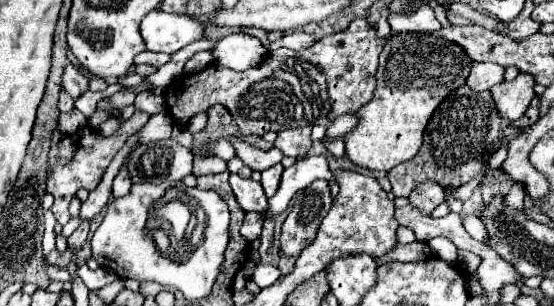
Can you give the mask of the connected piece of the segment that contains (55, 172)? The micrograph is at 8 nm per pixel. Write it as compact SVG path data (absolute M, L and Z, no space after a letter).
M135 111L133 117L127 119L127 121L123 121L121 127L111 137L103 137L99 131L95 131L91 127L83 127L75 135L63 135L57 129L53 129L53 135L51 135L51 151L49 151L49 159L47 159L49 171L47 171L45 193L51 193L55 197L55 203L53 203L51 211L53 211L53 215L55 215L55 219L57 219L59 225L65 225L71 219L71 215L69 215L69 203L75 197L75 193L79 189L93 191L97 187L97 183L101 181L105 169L109 167L111 159L115 157L115 153L147 121L149 121L149 113Z

